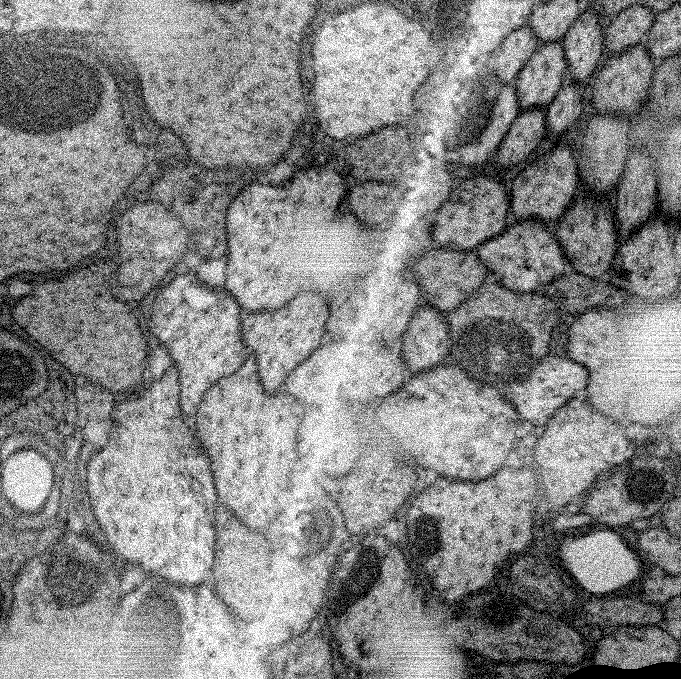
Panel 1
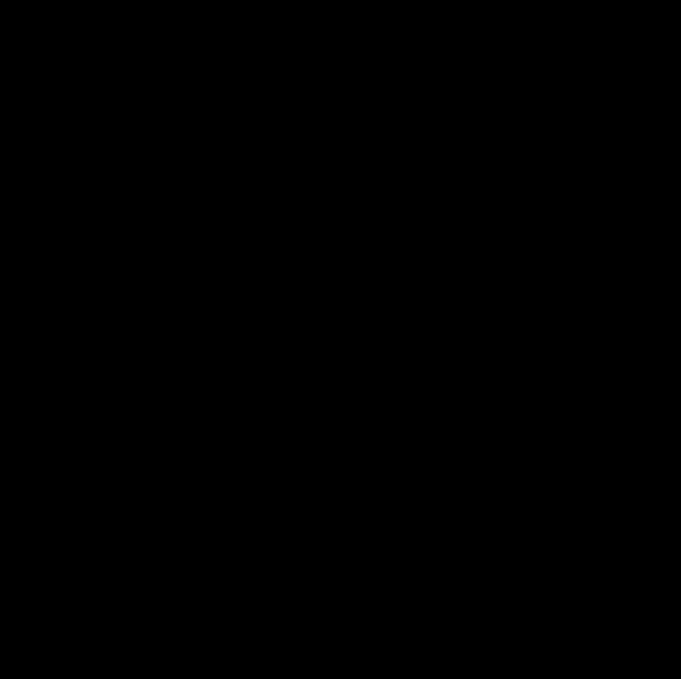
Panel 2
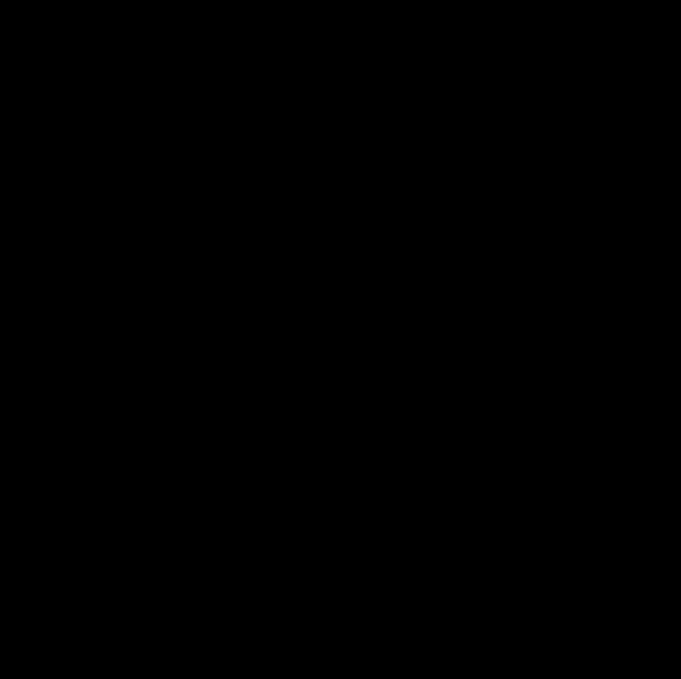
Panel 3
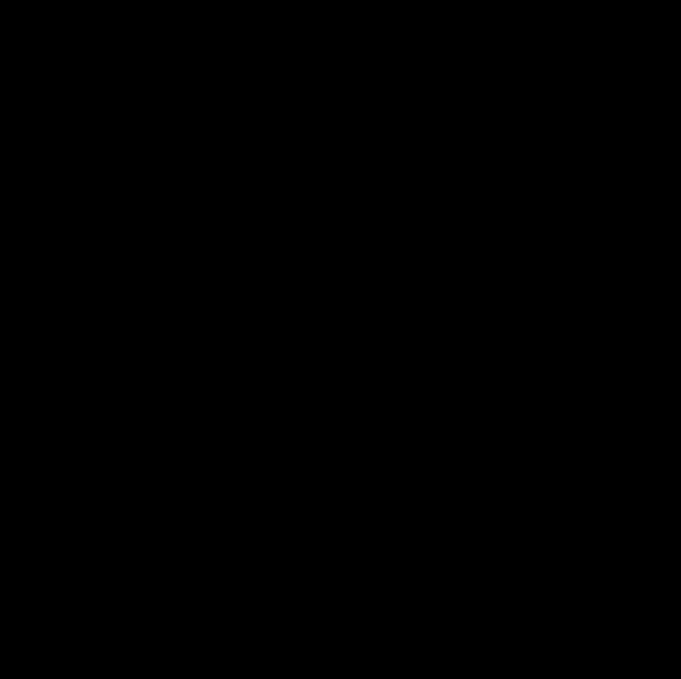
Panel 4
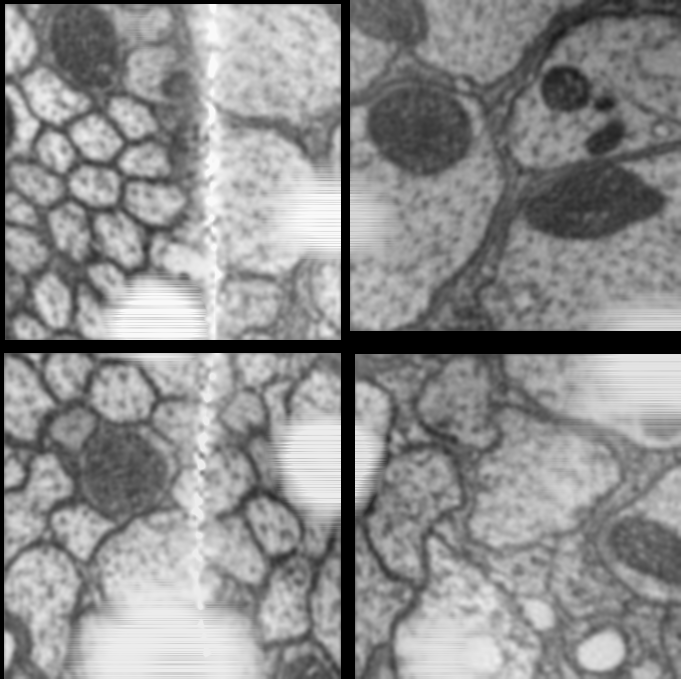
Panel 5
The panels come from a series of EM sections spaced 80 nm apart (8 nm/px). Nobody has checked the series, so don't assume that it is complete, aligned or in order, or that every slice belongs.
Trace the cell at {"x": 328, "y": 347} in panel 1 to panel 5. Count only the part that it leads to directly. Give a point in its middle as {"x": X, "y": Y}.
{"x": 277, "y": 530}

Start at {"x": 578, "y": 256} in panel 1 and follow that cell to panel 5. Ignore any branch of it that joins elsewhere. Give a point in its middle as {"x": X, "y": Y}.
{"x": 67, "y": 373}

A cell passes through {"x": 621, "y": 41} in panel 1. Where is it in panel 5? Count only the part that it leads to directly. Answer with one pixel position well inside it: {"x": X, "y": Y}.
{"x": 12, "y": 208}

